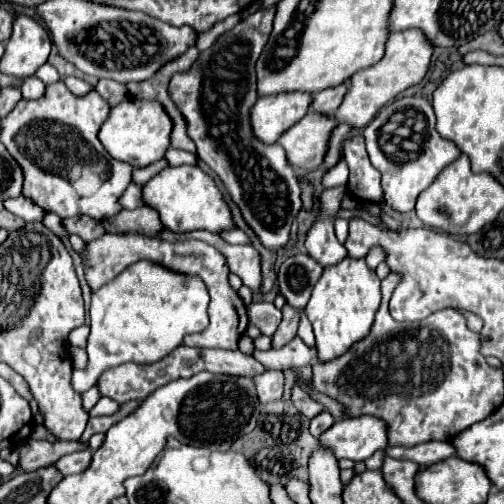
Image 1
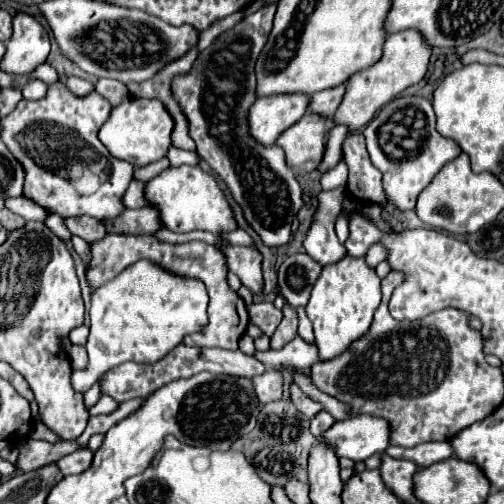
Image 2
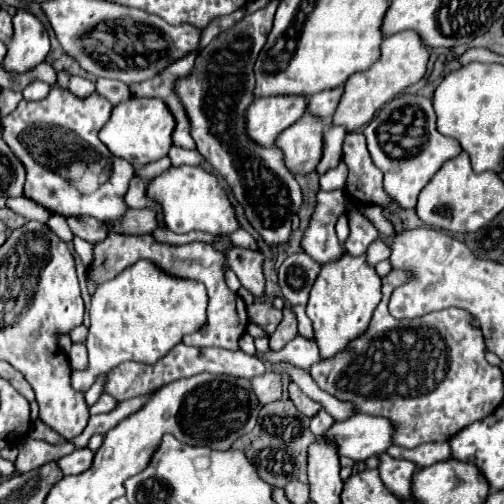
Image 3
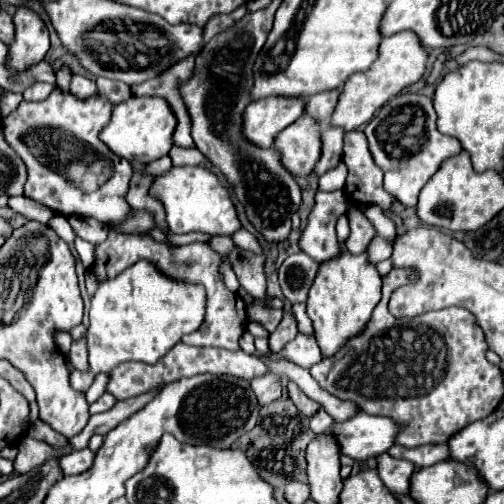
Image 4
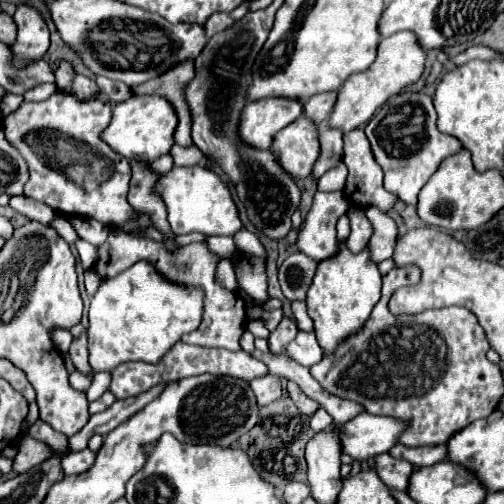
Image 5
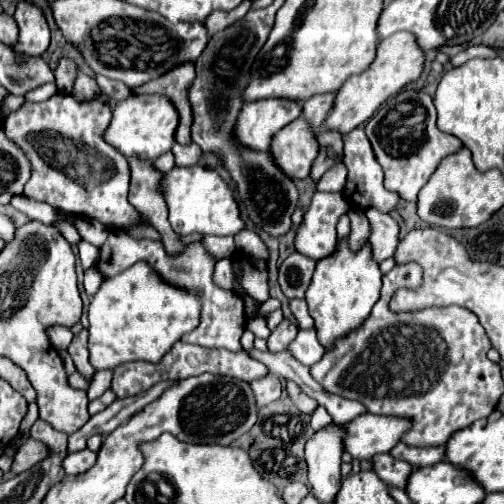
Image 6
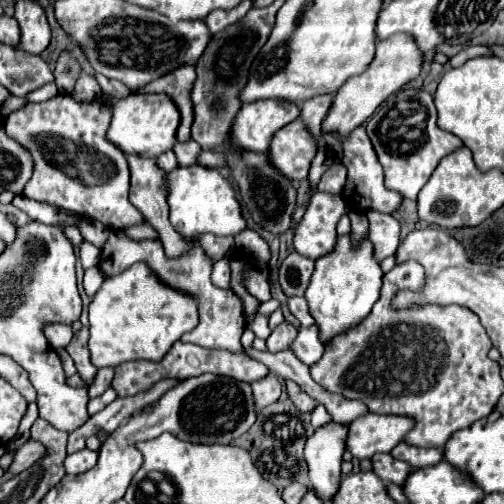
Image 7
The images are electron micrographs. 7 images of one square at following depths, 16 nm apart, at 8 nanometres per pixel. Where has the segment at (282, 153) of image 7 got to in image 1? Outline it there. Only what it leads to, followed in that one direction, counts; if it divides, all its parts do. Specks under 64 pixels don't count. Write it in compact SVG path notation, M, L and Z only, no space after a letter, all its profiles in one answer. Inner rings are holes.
M310 110L300 122L288 128L276 144L280 144L286 150L290 166L298 174L306 174L322 164L328 136L334 126L334 118L326 118Z

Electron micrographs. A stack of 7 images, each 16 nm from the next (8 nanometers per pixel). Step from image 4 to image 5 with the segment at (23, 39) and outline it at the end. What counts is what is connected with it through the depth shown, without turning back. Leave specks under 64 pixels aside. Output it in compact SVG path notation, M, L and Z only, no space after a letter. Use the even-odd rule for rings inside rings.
M18 4L14 22L18 26L16 44L10 46L14 54L14 64L24 66L28 60L42 58L50 46L50 30L40 10L30 4Z

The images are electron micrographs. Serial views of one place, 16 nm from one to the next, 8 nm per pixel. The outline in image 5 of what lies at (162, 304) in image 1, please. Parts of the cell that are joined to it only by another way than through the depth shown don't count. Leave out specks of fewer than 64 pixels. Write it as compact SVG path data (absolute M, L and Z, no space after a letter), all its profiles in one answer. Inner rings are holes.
M136 262L132 268L124 270L122 274L114 276L112 280L104 280L98 288L98 292L94 294L92 302L90 302L90 310L88 310L88 316L90 316L90 326L88 326L88 352L90 352L90 364L94 368L94 372L100 372L100 370L112 370L116 368L118 364L122 362L130 362L130 360L144 360L144 362L152 362L156 364L180 338L182 334L188 334L192 332L200 320L202 320L202 292L198 288L178 288L176 284L168 284L168 280L164 280L164 276L160 276L148 262ZM80 372L70 374L70 384L72 384L72 388L76 388L76 390L88 390L90 382L92 382L92 376L84 376L84 374L80 374Z

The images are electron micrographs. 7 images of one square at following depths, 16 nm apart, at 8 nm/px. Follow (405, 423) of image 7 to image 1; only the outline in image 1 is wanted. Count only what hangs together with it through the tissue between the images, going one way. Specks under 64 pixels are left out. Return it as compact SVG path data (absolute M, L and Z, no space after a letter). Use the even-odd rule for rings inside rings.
M374 416L336 420L334 426L320 436L320 444L332 450L336 458L360 462L374 452L388 448L388 426Z

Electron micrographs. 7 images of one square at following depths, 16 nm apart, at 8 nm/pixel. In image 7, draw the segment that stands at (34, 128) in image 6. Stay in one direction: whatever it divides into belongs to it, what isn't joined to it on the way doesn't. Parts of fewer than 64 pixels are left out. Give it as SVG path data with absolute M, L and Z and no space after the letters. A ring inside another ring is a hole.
M64 94L46 102L38 102L38 104L30 102L26 108L12 112L4 120L4 130L8 132L8 136L20 140L34 156L34 176L28 180L24 188L24 196L38 202L52 204L56 208L64 208L82 218L98 220L110 230L144 224L144 216L128 200L130 170L128 170L126 158L122 150L106 138L110 116L112 116L110 104L104 98L94 100L90 104L80 104L72 96L64 96Z

